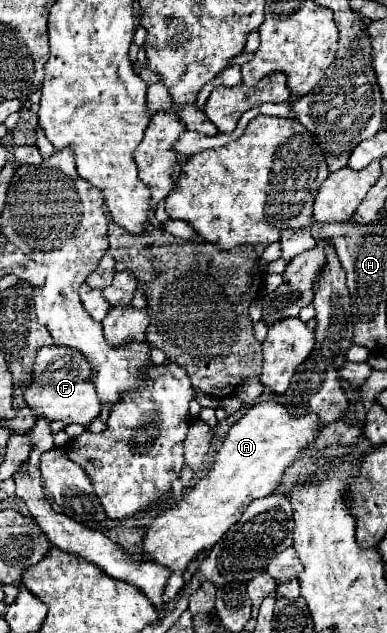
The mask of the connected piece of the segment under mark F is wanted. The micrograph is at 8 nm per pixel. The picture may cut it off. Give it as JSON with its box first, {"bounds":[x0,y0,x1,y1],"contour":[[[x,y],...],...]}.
{"bounds":[25,347,101,425],"contour":[[[41,347],[37,349],[37,357],[33,363],[31,381],[25,385],[25,401],[37,413],[39,419],[45,421],[63,421],[89,425],[101,413],[101,403],[95,395],[95,387],[89,381],[89,363],[77,351],[69,347]]]}

